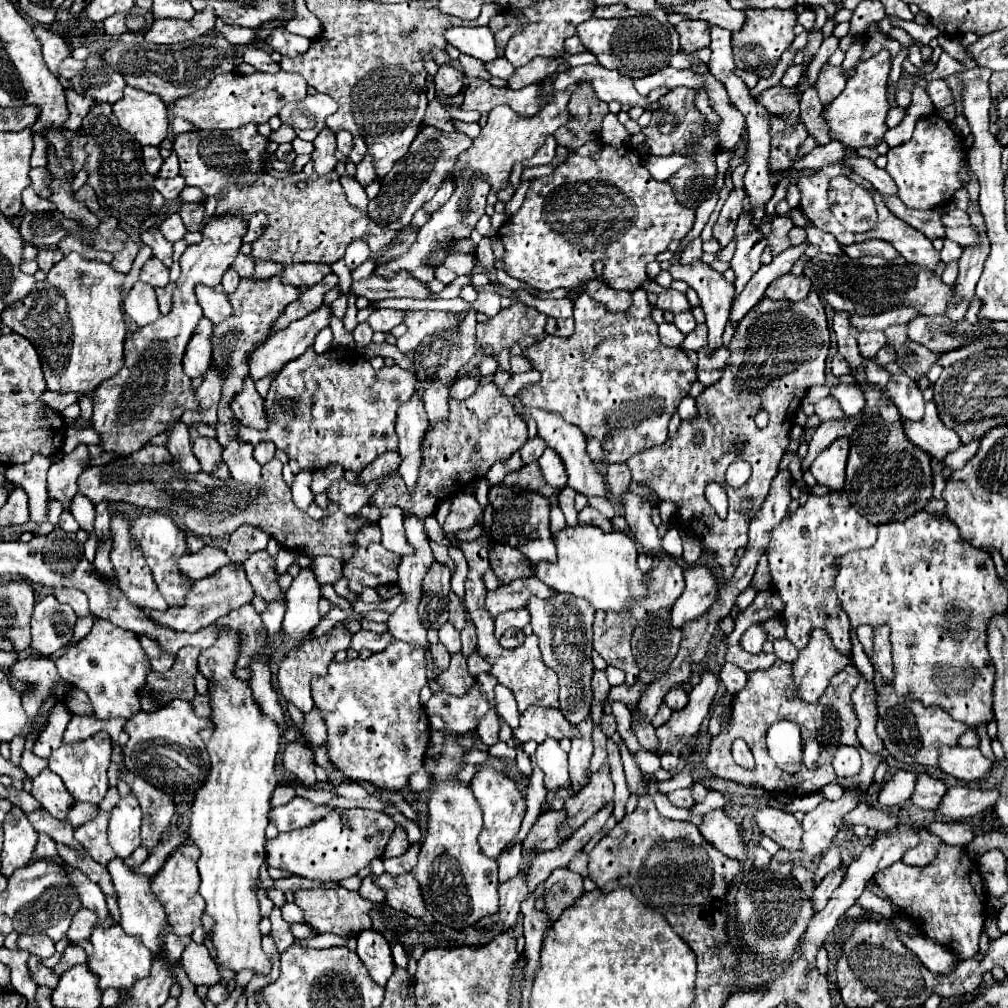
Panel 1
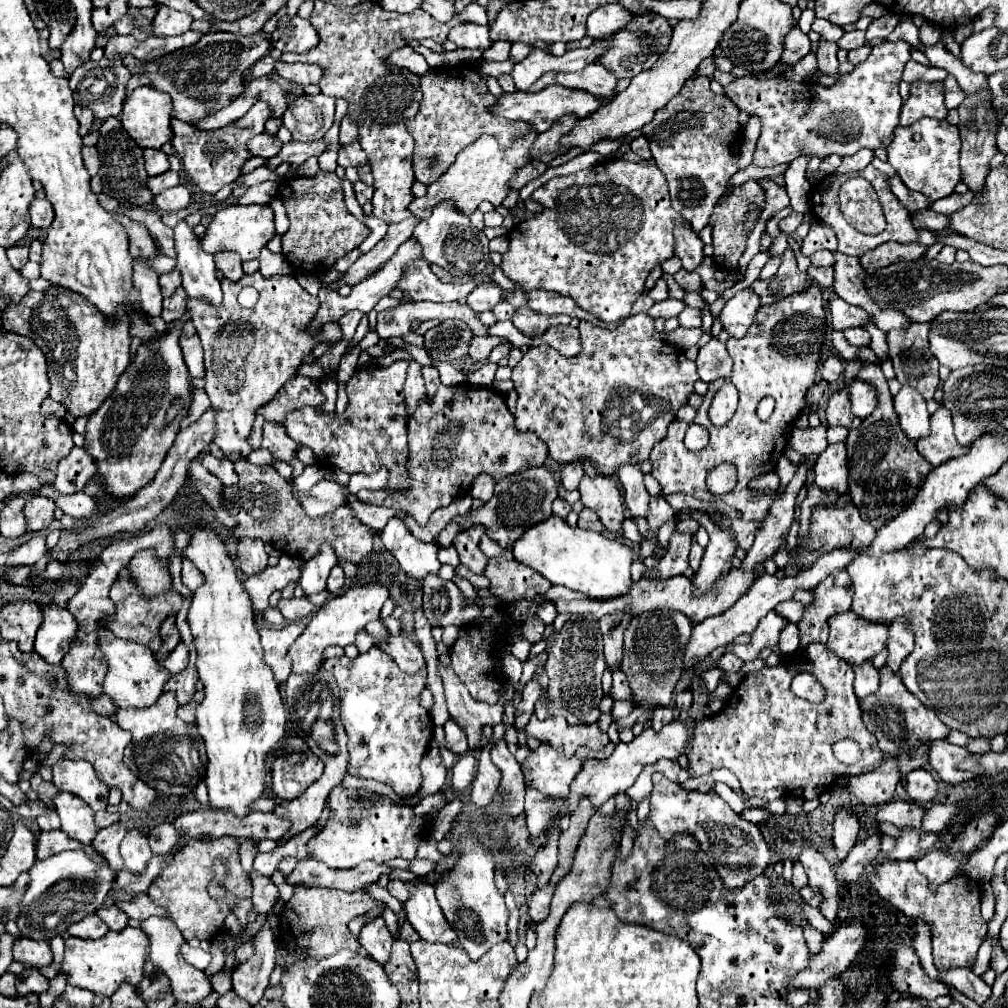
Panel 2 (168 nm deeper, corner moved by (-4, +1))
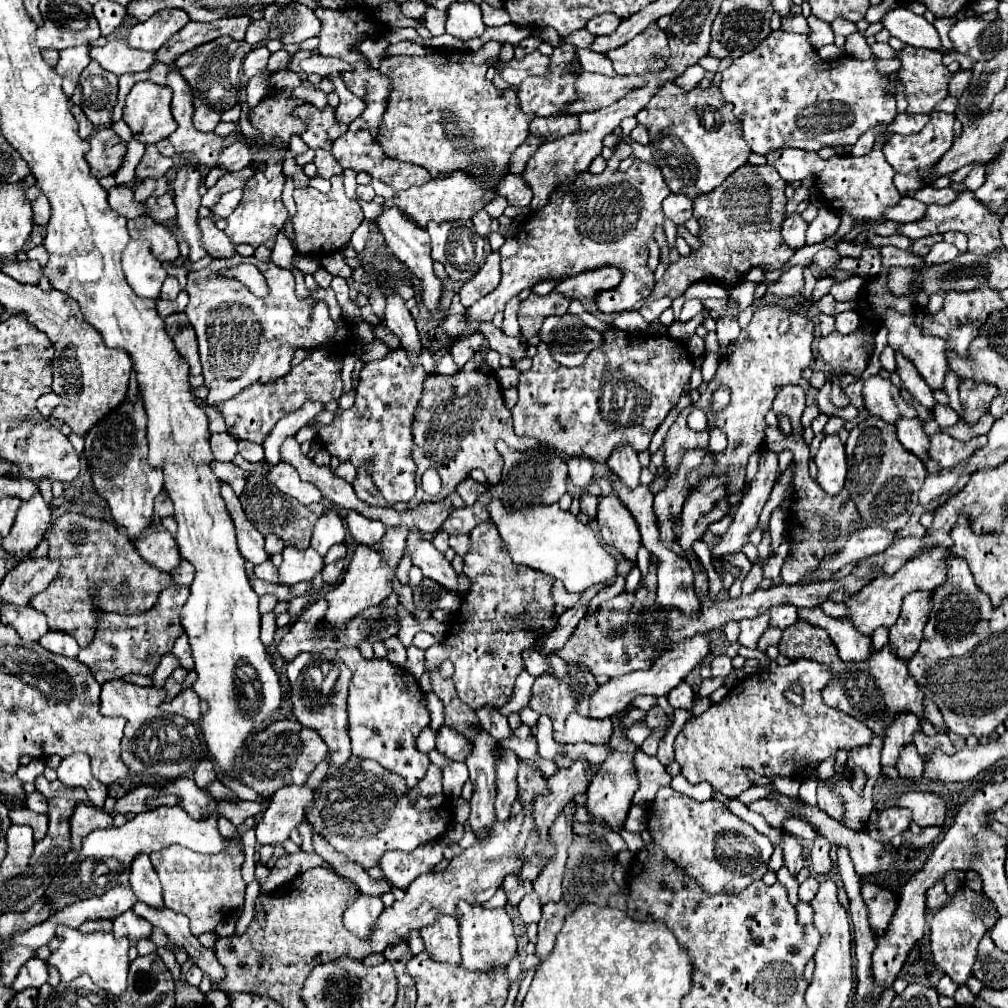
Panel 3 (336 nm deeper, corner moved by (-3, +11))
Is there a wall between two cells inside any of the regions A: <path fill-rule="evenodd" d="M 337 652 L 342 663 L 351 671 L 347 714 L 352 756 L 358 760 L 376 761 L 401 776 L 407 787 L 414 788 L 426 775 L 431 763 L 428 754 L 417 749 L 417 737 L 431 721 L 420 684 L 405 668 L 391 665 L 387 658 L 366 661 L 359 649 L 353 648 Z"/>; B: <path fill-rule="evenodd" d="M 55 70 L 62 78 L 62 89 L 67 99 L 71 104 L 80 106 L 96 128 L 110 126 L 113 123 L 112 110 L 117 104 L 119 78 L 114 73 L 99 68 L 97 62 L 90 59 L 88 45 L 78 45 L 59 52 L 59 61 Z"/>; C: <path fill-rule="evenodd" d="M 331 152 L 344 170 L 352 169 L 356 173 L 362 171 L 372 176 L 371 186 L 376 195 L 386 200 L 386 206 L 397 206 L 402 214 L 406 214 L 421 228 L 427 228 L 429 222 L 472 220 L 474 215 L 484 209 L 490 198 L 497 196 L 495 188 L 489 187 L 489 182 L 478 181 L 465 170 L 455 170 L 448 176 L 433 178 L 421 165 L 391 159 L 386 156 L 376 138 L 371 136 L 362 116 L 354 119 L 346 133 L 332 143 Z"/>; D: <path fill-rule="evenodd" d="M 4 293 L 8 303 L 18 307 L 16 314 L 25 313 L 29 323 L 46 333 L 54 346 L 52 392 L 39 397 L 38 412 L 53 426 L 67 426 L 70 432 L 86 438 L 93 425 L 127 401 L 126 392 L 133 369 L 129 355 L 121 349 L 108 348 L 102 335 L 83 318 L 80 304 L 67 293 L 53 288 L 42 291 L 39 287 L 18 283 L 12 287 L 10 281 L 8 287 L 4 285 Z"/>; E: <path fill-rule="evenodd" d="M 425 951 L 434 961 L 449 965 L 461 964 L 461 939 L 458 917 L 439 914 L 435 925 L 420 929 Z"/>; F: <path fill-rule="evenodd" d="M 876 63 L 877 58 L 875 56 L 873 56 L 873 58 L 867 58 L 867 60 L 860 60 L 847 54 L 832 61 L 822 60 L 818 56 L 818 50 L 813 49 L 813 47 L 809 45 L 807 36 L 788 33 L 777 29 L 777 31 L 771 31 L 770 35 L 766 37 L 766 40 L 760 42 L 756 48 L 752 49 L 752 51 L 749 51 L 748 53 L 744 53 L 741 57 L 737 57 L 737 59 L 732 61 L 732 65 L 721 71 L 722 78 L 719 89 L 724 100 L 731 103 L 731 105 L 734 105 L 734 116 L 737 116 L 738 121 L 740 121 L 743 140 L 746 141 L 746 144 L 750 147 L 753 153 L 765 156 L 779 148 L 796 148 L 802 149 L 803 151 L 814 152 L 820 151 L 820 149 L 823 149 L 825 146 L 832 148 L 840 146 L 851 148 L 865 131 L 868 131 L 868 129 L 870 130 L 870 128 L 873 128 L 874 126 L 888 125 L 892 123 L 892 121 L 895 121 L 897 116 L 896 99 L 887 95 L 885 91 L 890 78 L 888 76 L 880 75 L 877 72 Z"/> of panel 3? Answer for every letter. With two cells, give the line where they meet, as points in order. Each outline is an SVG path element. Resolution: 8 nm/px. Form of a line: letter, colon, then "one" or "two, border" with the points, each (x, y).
A: one
B: two, border (91, 60), (80, 73), (70, 100)
C: two, border (433, 178), (423, 184), (405, 189), (396, 189), (381, 180), (373, 179)
D: two, border (52, 392), (60, 398), (60, 402), (50, 414), (62, 425)
E: one
F: one

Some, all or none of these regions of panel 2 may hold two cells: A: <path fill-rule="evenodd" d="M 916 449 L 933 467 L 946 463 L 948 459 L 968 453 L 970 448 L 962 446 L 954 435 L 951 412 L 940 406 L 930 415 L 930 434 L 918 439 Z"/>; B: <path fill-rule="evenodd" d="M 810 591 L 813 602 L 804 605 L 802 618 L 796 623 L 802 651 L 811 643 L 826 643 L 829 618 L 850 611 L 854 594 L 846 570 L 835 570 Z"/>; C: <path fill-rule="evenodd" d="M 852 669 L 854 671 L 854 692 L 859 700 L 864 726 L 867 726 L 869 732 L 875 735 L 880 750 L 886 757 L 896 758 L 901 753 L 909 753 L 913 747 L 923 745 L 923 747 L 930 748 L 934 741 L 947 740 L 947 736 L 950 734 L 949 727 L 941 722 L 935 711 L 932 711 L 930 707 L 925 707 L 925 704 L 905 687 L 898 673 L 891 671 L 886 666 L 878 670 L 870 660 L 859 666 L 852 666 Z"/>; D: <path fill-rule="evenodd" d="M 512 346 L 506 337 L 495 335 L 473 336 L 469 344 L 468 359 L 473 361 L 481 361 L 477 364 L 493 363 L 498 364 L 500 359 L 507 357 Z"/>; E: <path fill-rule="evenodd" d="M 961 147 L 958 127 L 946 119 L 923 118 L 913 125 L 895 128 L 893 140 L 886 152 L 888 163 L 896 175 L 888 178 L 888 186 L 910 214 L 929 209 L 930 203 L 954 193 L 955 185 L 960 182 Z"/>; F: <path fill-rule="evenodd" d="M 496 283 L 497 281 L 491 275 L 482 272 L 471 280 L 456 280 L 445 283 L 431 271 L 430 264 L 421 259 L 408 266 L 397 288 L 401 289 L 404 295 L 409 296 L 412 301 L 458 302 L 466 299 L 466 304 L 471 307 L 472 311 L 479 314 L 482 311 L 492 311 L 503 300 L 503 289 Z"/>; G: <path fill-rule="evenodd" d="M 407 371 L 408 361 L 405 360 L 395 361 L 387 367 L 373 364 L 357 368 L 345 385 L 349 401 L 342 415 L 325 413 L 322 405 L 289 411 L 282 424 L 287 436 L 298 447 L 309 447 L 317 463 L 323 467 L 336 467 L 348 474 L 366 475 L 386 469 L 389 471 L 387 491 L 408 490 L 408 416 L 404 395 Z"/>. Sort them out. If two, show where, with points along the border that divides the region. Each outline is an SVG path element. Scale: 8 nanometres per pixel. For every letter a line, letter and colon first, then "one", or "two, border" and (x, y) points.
A: one
B: one
C: two, border (880, 670), (878, 689), (868, 694), (859, 702)
D: two, border (508, 342), (497, 345), (488, 354), (487, 362)
E: two, border (896, 173), (909, 188), (917, 190), (929, 204)
F: two, border (495, 284), (480, 284), (466, 298)
G: one

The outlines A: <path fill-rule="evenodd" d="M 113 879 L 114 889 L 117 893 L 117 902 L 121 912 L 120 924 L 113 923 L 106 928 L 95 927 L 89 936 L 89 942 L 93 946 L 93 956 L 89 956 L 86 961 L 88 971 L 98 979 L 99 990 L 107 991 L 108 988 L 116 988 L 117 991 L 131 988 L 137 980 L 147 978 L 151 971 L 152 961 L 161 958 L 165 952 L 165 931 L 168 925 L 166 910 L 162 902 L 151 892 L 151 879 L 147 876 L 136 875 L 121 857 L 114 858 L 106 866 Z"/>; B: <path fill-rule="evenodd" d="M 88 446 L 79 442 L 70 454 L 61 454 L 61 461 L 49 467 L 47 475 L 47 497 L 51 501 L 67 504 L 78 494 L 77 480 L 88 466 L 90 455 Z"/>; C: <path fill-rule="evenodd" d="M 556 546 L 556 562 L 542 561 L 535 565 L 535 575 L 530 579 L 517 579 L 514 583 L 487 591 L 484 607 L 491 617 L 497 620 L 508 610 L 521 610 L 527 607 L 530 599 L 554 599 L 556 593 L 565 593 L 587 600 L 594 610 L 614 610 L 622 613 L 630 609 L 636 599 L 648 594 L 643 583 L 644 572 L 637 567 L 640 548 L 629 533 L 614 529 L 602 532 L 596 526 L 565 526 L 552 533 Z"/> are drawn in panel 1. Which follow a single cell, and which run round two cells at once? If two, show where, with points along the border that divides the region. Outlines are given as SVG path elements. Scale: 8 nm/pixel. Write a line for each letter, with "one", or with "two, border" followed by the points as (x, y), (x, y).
A: two, border (120, 924), (128, 934), (135, 934), (142, 941), (153, 959)
B: one
C: two, border (535, 576), (546, 584), (556, 592)

